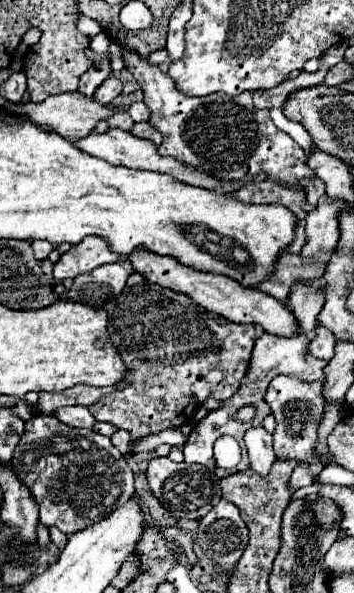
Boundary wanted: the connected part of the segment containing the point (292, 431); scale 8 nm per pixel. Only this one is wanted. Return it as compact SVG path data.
M278 375L270 381L270 387L264 395L266 403L272 407L272 413L276 417L276 431L274 431L274 453L276 457L282 457L282 461L296 461L296 463L320 463L324 461L326 465L332 465L336 463L334 461L334 455L332 453L326 453L326 455L318 455L314 445L318 441L318 425L320 421L324 419L324 393L322 393L322 387L324 383L304 383L300 381L298 377L284 377L284 375Z

